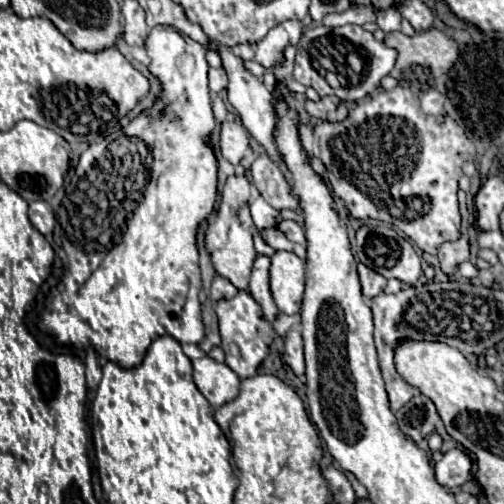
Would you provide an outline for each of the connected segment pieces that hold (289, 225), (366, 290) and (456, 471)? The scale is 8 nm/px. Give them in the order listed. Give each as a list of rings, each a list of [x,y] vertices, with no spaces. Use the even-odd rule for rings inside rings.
[[[282,221],[280,227],[278,227],[290,241],[296,241],[296,243],[304,243],[306,245],[306,235],[304,235],[304,229],[294,223],[294,221]]]
[[[358,263],[358,277],[360,277],[362,293],[364,293],[364,297],[368,297],[368,299],[380,295],[382,289],[384,289],[384,285],[386,285],[386,279],[384,279],[382,275],[374,273],[372,269],[368,269],[368,267],[362,265],[362,263]]]
[[[450,449],[444,457],[434,465],[434,473],[440,485],[460,487],[470,479],[472,457],[462,449]]]

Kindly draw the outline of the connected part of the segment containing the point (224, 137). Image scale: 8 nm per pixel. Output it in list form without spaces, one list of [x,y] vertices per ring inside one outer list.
[[[222,121],[220,131],[220,151],[222,157],[228,159],[232,165],[238,165],[248,149],[248,131],[234,121]]]

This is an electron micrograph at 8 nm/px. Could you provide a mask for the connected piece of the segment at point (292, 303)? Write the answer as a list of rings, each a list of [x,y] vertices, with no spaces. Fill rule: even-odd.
[[[276,251],[270,267],[270,289],[280,313],[294,315],[300,311],[304,293],[304,261],[288,251]]]

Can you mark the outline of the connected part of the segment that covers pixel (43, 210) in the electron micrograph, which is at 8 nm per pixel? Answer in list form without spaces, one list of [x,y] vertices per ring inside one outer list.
[[[34,201],[34,203],[30,203],[30,207],[28,207],[28,217],[30,217],[32,225],[34,225],[42,235],[52,233],[56,221],[54,221],[52,209],[48,207],[46,201]]]

